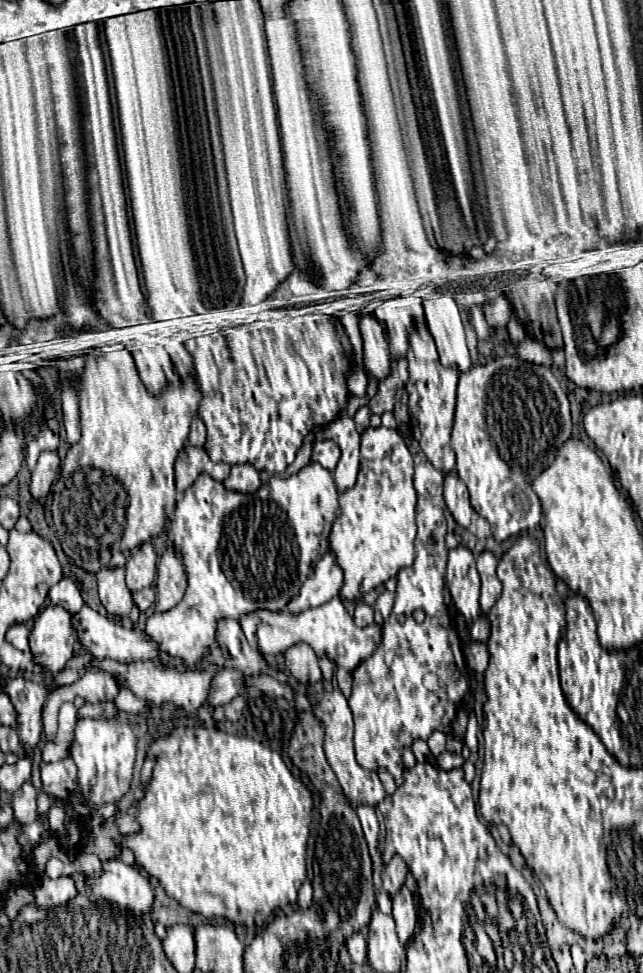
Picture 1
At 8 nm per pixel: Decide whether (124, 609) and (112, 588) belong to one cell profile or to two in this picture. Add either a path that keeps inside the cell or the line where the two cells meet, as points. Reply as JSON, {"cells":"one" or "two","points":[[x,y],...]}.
{"cells":"one","points":[[116,599]]}

